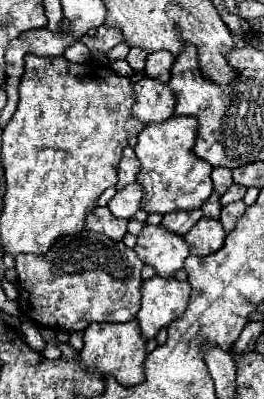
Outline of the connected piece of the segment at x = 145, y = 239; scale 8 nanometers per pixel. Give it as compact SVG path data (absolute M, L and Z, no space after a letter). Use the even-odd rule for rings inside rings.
M145 225L137 235L135 253L145 265L153 265L157 275L173 277L189 257L189 245L181 235L167 231L163 225Z

